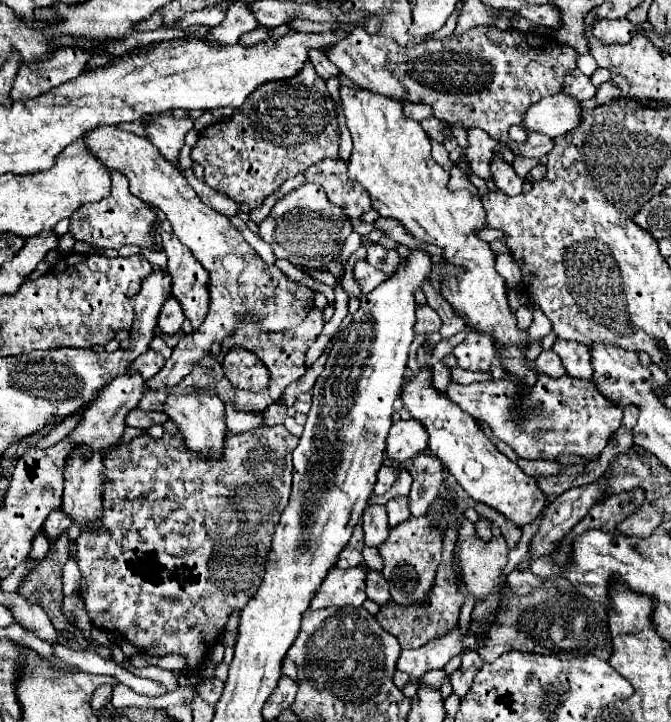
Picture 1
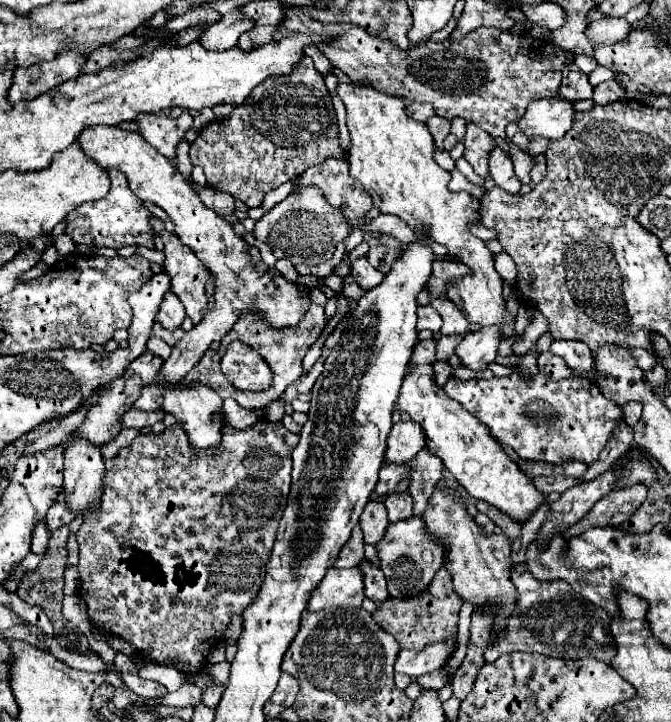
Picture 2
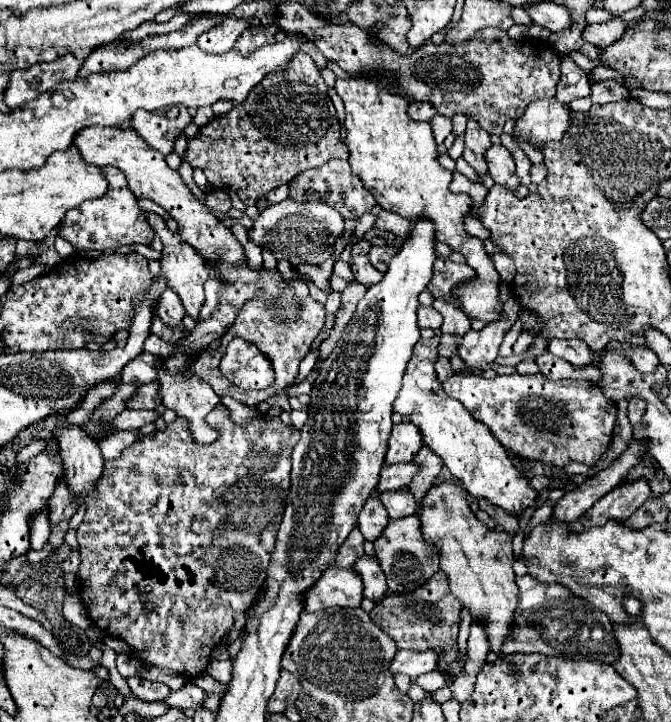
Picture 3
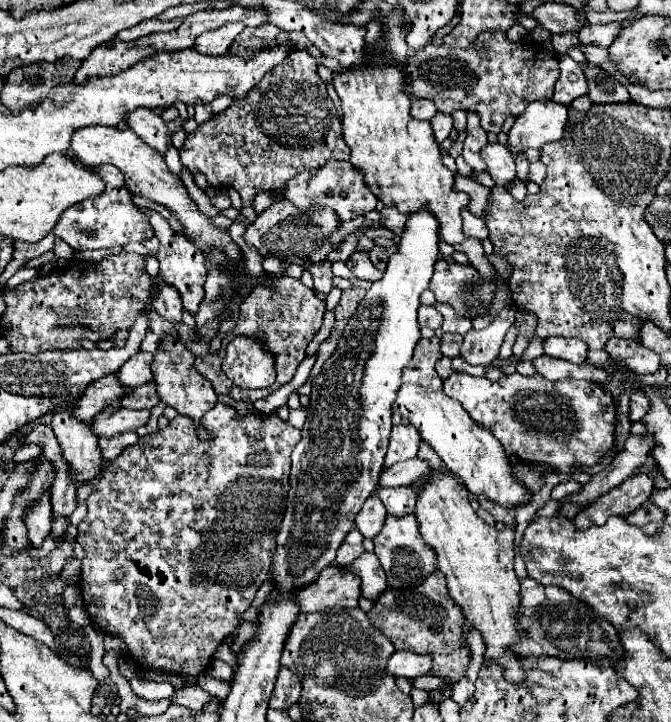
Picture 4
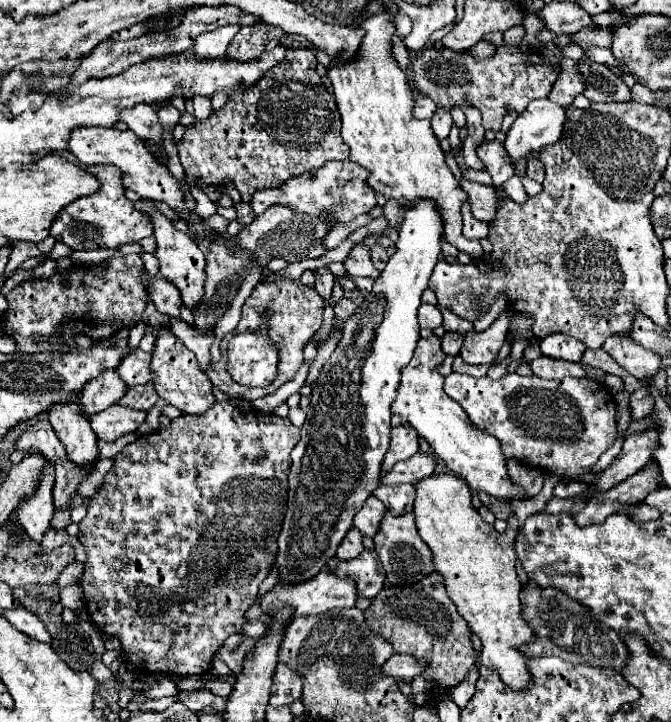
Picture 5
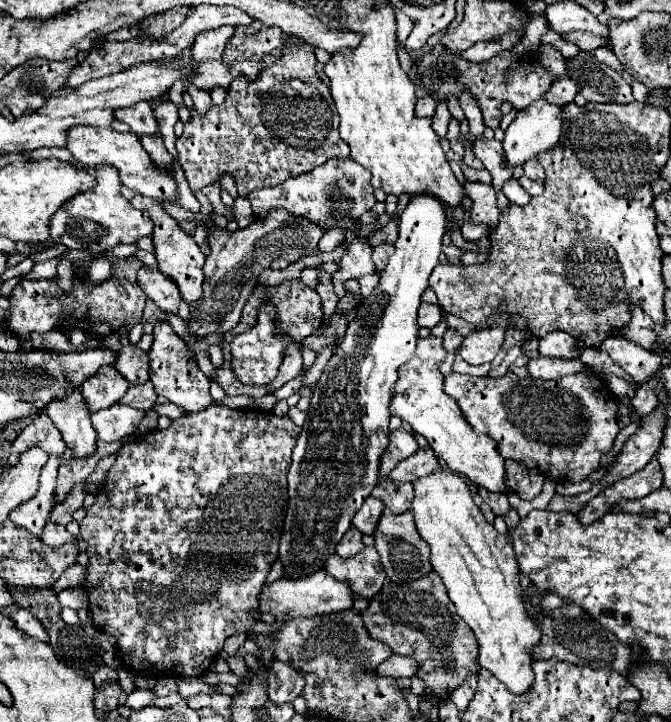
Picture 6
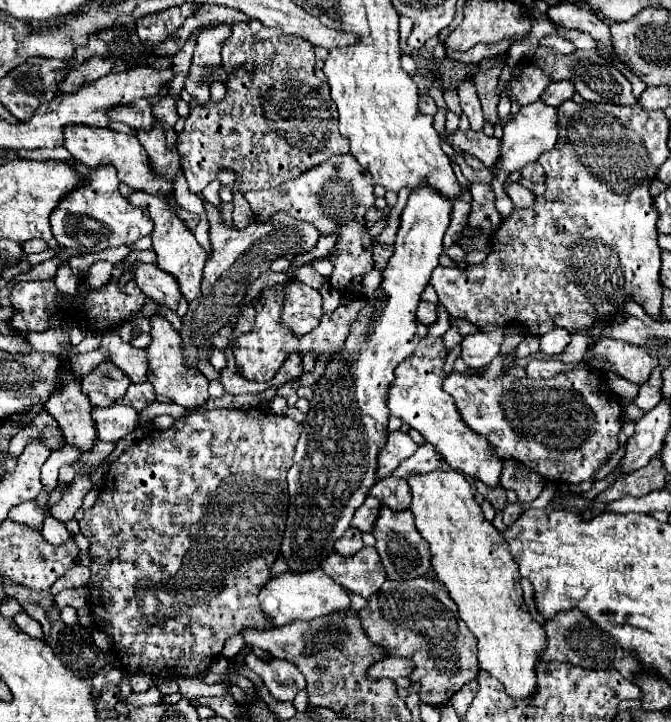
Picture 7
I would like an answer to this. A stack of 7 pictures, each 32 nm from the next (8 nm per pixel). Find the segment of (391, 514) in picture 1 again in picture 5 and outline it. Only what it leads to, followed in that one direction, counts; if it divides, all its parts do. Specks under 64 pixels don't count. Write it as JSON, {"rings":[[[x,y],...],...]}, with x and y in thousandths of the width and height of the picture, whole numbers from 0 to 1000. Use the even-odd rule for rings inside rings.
{"rings":[[[566,670],[557,679],[557,687],[566,690],[572,695],[572,701],[596,715],[614,706],[614,695],[617,695],[617,673],[614,670],[590,670],[590,673],[578,673],[578,670]]]}

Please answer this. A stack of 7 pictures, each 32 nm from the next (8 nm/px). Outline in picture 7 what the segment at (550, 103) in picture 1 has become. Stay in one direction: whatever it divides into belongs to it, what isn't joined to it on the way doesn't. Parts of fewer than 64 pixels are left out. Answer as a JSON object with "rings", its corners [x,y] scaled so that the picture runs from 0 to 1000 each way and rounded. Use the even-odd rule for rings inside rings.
{"rings":[[[793,141],[787,147],[778,147],[754,172],[751,172],[751,188],[748,188],[748,202],[745,202],[745,219],[733,235],[733,244],[739,238],[772,238],[784,227],[799,224],[802,216],[814,208],[823,208],[832,191],[832,177],[829,177],[829,150],[817,150],[814,144]]]}

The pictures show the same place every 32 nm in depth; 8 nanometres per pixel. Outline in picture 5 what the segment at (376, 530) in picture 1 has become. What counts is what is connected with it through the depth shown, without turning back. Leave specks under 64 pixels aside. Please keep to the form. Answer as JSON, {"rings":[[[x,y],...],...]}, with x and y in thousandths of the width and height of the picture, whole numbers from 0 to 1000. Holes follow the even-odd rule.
{"rings":[[[551,687],[551,690],[542,695],[542,701],[537,704],[537,709],[528,715],[528,729],[531,729],[542,742],[551,742],[551,745],[554,745],[554,742],[560,740],[560,731],[566,729],[566,720],[569,720],[572,709],[575,709],[572,698],[569,698],[563,690]]]}

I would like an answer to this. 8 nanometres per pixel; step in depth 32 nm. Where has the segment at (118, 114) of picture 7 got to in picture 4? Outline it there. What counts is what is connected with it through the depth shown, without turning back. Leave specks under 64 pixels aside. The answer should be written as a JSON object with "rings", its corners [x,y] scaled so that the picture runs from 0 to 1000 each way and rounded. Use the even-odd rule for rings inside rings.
{"rings":[[[264,140],[259,147],[268,155],[265,166],[262,169],[241,169],[238,158],[232,152],[224,152],[224,150],[203,150],[200,155],[191,155],[185,169],[221,199],[227,202],[230,208],[235,208],[238,213],[247,211],[250,199],[253,199],[253,188],[271,175],[271,166],[280,163],[280,155],[277,155],[277,145],[273,141]]]}

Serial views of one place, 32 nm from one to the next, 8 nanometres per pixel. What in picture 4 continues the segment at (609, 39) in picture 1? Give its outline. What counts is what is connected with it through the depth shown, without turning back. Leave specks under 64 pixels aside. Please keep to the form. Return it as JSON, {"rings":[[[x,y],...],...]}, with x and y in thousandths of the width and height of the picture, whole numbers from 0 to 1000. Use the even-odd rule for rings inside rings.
{"rings":[[[912,30],[912,33],[900,33],[900,36],[870,36],[861,44],[861,55],[867,64],[885,61],[885,64],[897,64],[906,66],[912,61],[912,55],[918,53],[918,44],[924,44],[924,33]]]}

